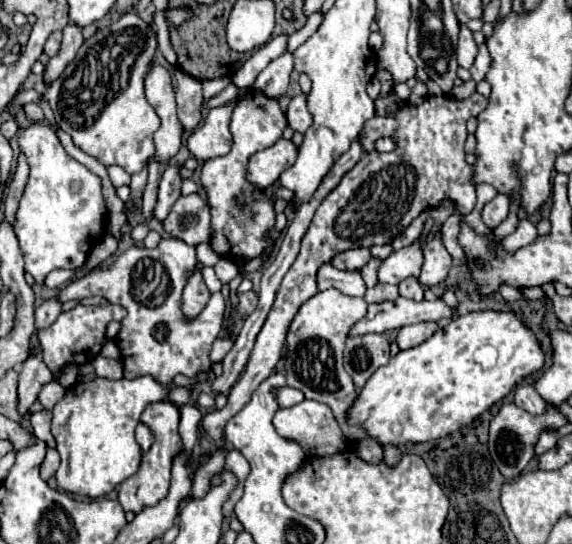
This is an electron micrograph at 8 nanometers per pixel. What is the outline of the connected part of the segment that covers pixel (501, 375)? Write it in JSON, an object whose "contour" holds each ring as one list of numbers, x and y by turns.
{"contour":[[473,311,439,329,425,343,399,351,391,361,379,367,359,391,353,407,349,409,349,425,361,425,365,433,379,445,405,445,427,443,459,431,459,423,473,423,493,403,501,401,509,391,527,375,543,367,543,351,535,335,523,325,519,315,503,311]]}

